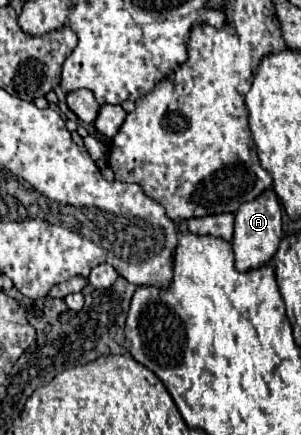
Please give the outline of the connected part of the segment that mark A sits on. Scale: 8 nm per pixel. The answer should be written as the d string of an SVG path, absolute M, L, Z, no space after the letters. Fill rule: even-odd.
M269 188L255 200L241 204L235 214L235 232L231 240L235 252L235 268L239 268L239 272L245 272L247 268L259 268L259 264L267 264L275 256L281 238L283 238L281 204L275 190Z

